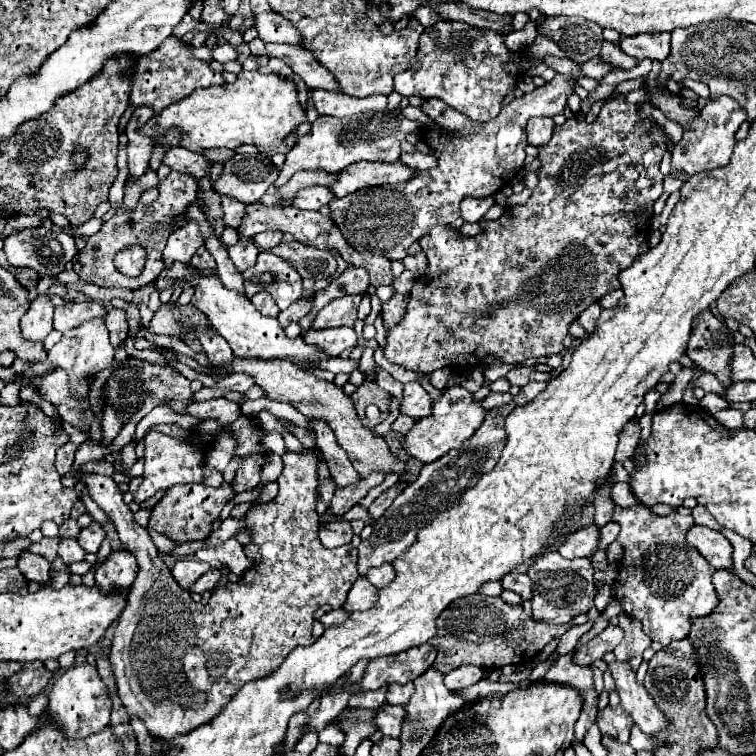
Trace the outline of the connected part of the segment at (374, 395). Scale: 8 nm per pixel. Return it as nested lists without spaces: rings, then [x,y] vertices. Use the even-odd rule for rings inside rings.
[[[364,382],[362,386],[358,386],[358,390],[352,394],[352,400],[356,404],[356,412],[360,416],[360,420],[364,422],[364,426],[374,428],[376,424],[380,424],[386,416],[388,416],[388,402],[390,402],[390,394],[386,390],[382,390],[376,382]],[[376,404],[380,408],[380,418],[376,422],[366,418],[366,406]]]

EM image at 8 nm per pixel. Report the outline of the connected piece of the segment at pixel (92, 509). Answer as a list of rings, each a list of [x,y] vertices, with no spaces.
[[[80,494],[79,498],[83,500],[86,511],[94,518],[95,521],[103,523],[107,514],[90,498],[89,494]]]

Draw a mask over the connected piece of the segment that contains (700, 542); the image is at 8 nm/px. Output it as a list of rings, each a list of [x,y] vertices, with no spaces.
[[[692,526],[690,532],[686,534],[688,544],[698,548],[698,552],[712,564],[716,570],[730,570],[734,572],[732,566],[732,544],[724,534],[714,532],[706,526]]]

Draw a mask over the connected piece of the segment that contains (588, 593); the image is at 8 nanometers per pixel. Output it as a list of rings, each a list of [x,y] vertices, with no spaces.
[[[546,552],[534,560],[526,570],[532,580],[532,616],[542,622],[566,624],[572,618],[586,614],[594,606],[592,562],[590,558],[566,560],[558,552]]]

